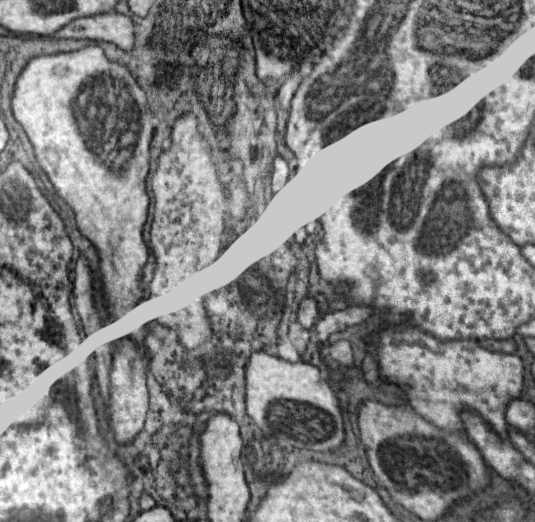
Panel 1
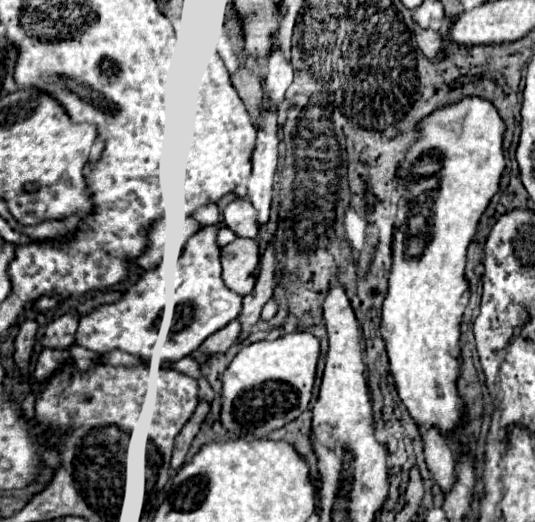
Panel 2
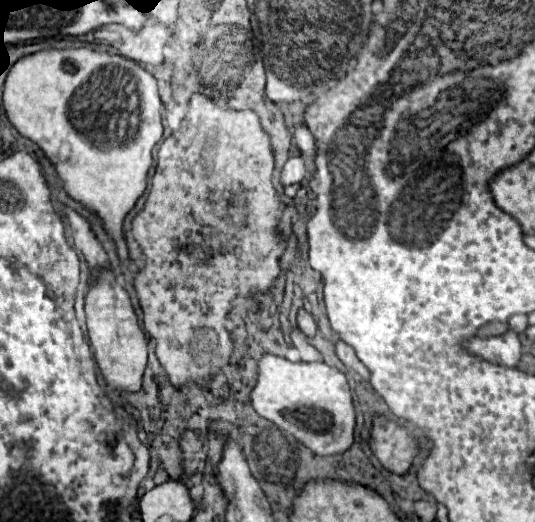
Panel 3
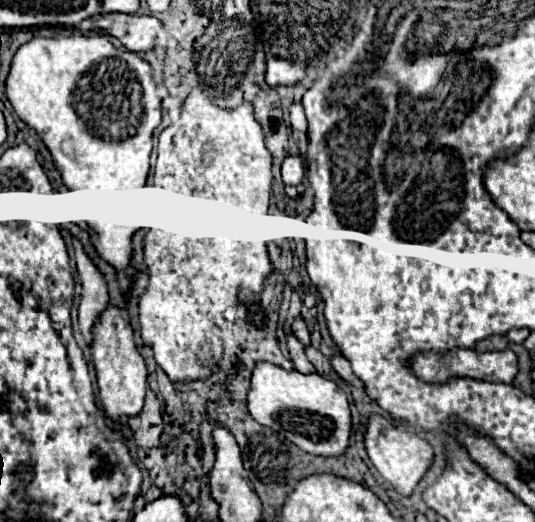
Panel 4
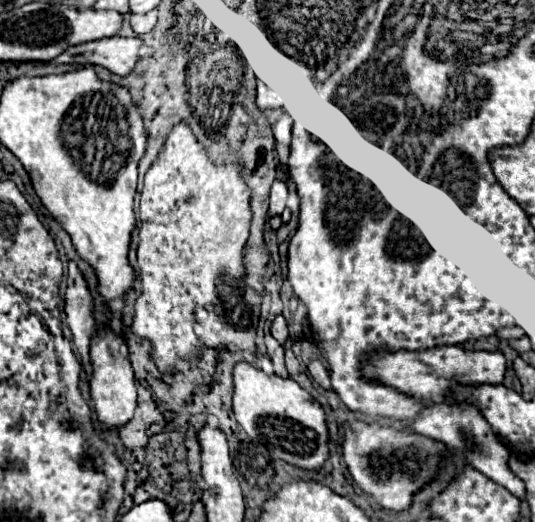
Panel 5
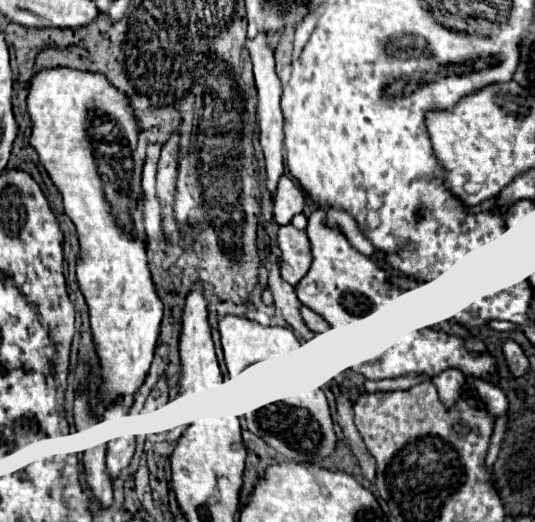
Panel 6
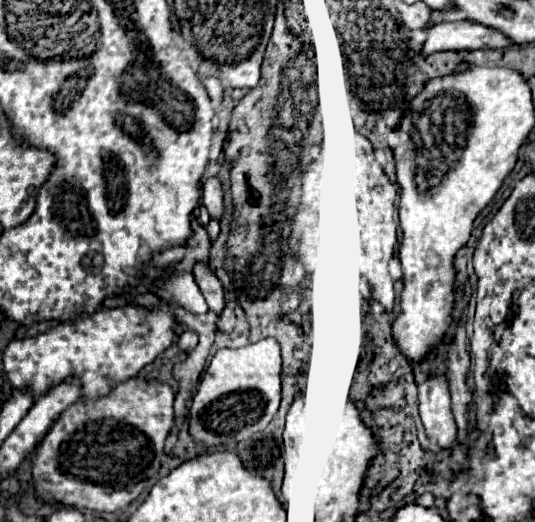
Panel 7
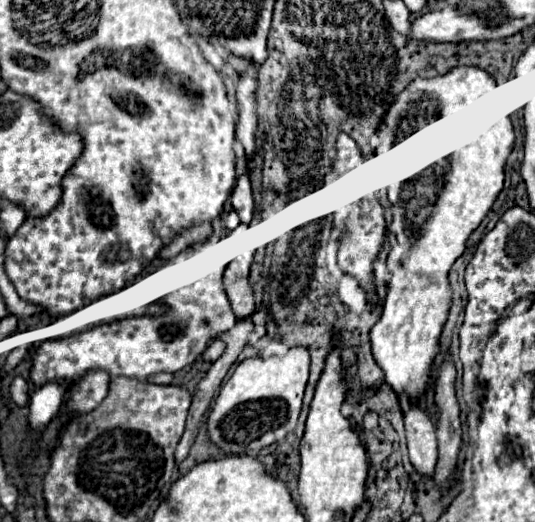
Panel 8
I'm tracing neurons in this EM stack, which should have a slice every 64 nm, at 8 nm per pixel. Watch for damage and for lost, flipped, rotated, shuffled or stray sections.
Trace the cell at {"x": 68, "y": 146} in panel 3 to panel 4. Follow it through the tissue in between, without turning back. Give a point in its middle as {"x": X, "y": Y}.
{"x": 45, "y": 75}

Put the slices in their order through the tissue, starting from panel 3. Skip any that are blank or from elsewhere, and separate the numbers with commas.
3, 4, 5, 1, 7, 8, 6, 2

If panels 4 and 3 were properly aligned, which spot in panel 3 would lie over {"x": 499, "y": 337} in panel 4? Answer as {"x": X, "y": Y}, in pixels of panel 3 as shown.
{"x": 500, "y": 323}

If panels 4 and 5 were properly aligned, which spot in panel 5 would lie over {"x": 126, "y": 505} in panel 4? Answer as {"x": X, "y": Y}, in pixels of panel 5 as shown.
{"x": 119, "y": 499}

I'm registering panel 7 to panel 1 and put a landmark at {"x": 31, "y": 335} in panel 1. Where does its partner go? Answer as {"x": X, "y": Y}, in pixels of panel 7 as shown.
{"x": 518, "y": 338}

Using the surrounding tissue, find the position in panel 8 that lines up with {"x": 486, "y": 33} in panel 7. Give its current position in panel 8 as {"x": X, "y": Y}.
{"x": 455, "y": 26}

